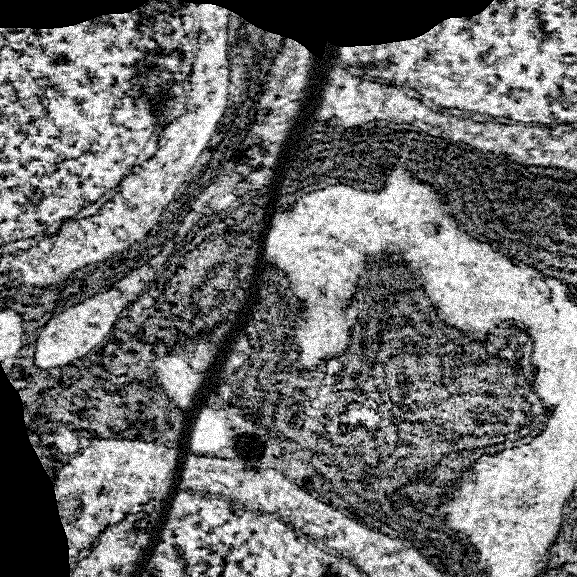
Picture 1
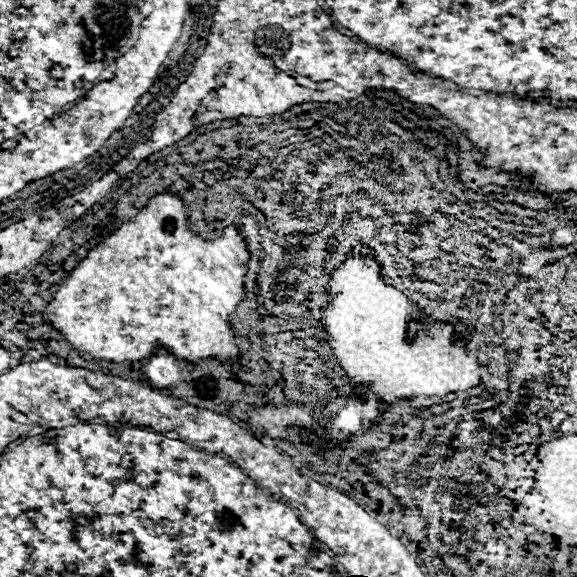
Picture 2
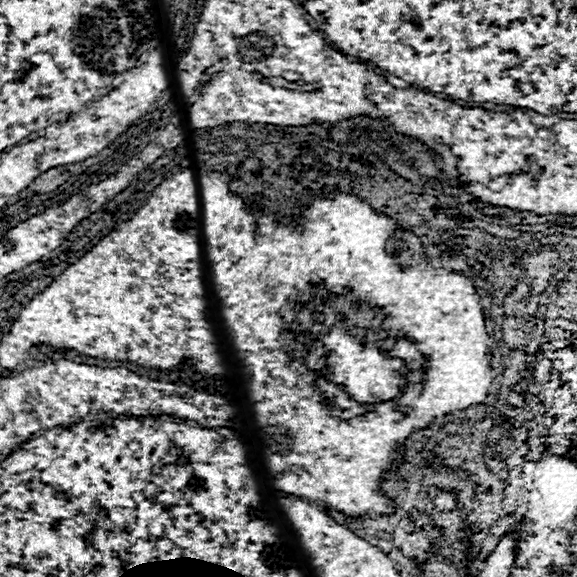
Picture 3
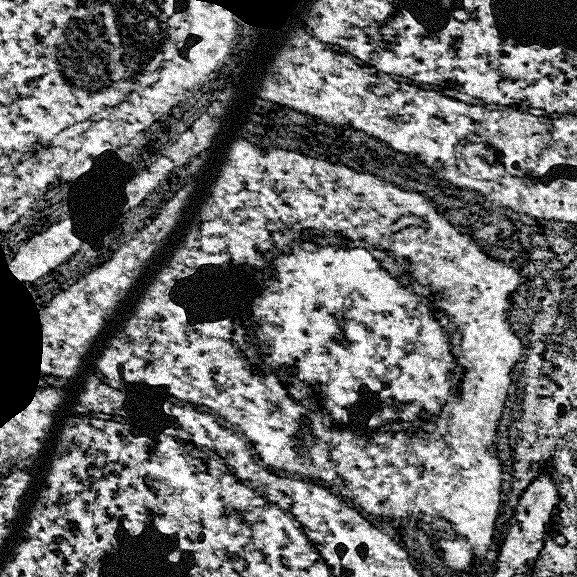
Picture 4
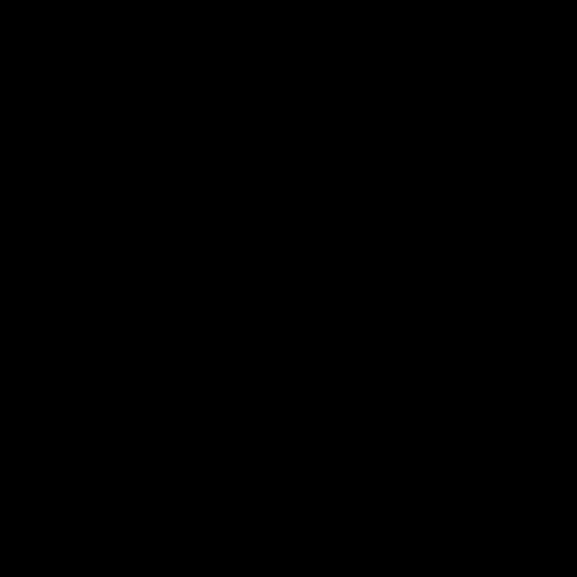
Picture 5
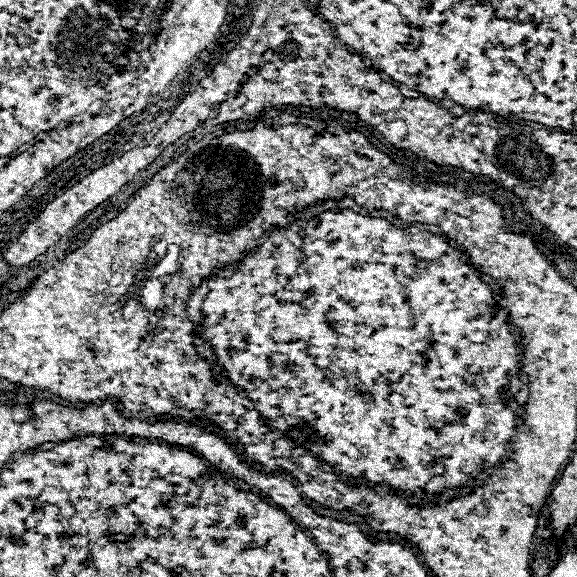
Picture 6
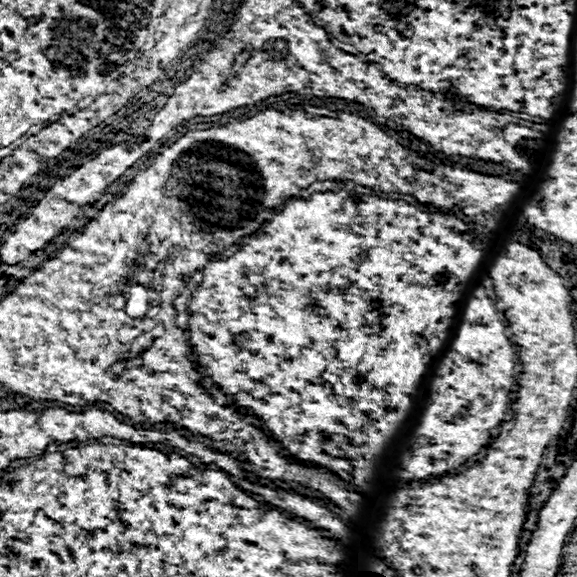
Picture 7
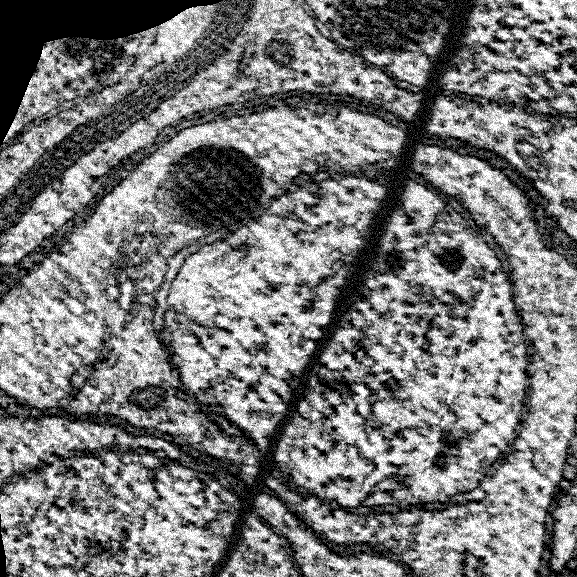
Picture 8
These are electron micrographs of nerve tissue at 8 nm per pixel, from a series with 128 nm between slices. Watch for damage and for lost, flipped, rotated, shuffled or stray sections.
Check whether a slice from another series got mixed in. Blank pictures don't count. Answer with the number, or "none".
none

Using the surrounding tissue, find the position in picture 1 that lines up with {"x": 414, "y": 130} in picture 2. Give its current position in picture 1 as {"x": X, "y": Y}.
{"x": 432, "y": 172}

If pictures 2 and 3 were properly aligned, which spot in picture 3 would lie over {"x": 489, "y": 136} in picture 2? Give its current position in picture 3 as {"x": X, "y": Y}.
{"x": 477, "y": 140}

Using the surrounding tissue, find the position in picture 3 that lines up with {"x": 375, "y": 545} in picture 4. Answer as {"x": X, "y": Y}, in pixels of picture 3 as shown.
{"x": 360, "y": 558}

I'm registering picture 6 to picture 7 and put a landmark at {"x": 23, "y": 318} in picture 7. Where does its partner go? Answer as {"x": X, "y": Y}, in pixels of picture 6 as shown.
{"x": 29, "y": 318}

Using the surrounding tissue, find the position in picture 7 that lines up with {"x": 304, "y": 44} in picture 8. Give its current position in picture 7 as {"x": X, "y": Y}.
{"x": 298, "y": 40}

